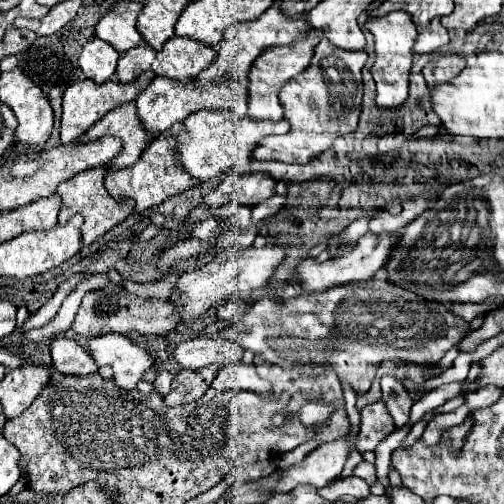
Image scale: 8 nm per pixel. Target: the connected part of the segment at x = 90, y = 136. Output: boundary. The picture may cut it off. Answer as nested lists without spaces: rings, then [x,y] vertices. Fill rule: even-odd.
[[[133,102],[121,104],[109,114],[105,114],[79,138],[79,142],[91,142],[101,136],[117,136],[123,140],[123,150],[111,162],[111,168],[133,166],[145,150],[145,144],[149,144],[155,138],[141,126],[141,122],[137,122],[137,106],[133,106]]]

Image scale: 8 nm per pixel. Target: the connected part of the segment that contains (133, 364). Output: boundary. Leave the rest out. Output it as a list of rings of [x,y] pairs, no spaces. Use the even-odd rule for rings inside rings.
[[[103,334],[89,338],[89,352],[97,366],[111,366],[115,384],[133,390],[145,372],[155,368],[153,356],[147,348],[137,346],[123,334]]]

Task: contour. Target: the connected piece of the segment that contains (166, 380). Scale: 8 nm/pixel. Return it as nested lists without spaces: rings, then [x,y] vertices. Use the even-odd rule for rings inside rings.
[[[159,370],[159,372],[157,372],[157,378],[155,378],[155,382],[153,382],[155,392],[161,394],[161,396],[165,396],[165,394],[169,392],[169,388],[171,388],[171,378],[173,378],[171,372],[167,372],[167,370]]]

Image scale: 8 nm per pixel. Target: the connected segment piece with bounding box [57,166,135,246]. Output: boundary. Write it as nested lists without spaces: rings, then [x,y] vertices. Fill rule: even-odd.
[[[97,166],[97,168],[89,168],[89,170],[69,178],[69,180],[61,182],[59,188],[57,188],[57,194],[63,198],[63,206],[61,206],[61,212],[59,212],[59,224],[65,224],[65,210],[71,212],[71,214],[79,212],[85,218],[85,222],[83,222],[83,244],[85,246],[89,246],[93,240],[103,236],[107,230],[117,226],[119,222],[123,222],[135,210],[133,198],[121,200],[121,202],[111,198],[109,192],[103,186],[103,178],[105,178],[105,168]]]

